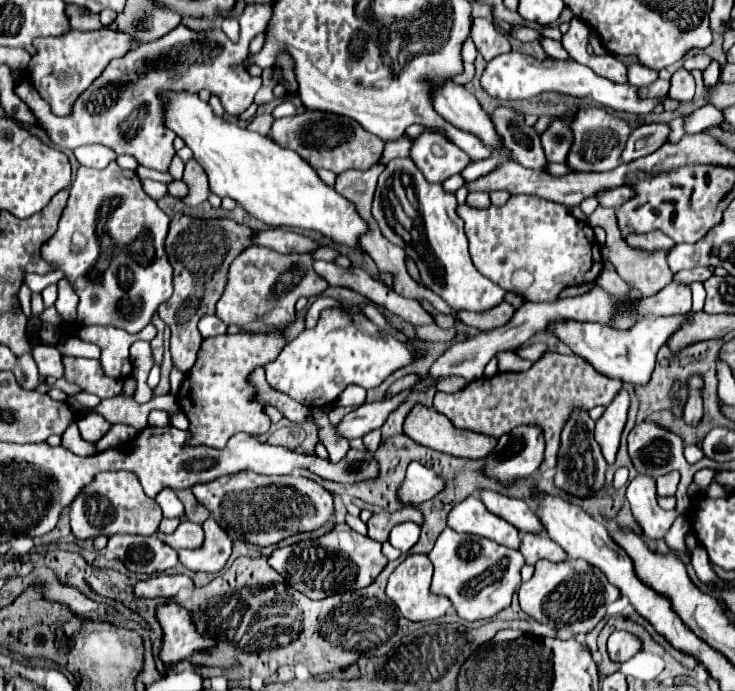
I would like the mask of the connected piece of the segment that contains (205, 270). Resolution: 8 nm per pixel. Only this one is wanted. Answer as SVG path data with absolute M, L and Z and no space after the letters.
M177 213L173 217L173 221L171 221L165 247L167 247L169 261L171 261L171 265L175 269L175 273L173 273L173 287L175 287L175 291L173 291L171 299L165 301L157 309L157 313L171 329L171 357L173 357L173 365L179 367L181 371L189 371L195 365L197 347L201 347L201 335L197 331L197 323L199 323L201 317L215 313L215 303L221 297L221 291L225 287L225 271L229 269L231 259L249 245L249 231L253 231L253 229L243 227L243 225L231 221L231 219L209 219L209 221L203 221L203 219L193 219L189 215Z

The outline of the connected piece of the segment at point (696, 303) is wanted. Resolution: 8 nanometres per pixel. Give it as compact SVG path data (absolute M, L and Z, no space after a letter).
M689 283L691 293L693 293L693 311L701 311L703 309L703 301L705 301L705 289L701 283Z

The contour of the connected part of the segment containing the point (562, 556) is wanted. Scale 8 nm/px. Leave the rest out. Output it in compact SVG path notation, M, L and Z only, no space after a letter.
M525 533L523 539L521 539L519 551L525 557L527 565L535 565L539 559L547 559L547 561L553 561L553 563L567 559L567 553L555 541L551 541L547 533L543 533L543 535Z

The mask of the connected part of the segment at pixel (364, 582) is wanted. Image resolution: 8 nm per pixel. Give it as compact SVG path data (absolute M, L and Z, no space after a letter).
M335 525L335 529L319 539L301 541L283 549L275 549L269 557L269 565L299 593L309 599L325 599L341 595L345 591L357 591L369 587L375 577L385 569L387 557L381 553L381 543L371 537L355 533L349 525Z

